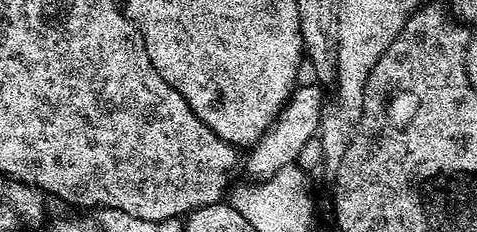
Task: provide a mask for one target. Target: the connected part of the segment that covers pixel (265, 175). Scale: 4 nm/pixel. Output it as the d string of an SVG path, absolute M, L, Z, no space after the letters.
M317 83L300 84L288 97L279 118L267 129L266 135L257 144L250 146L247 157L247 169L255 181L267 181L282 169L294 166L303 156L305 143L315 137L320 130L324 111L321 103L322 86Z

